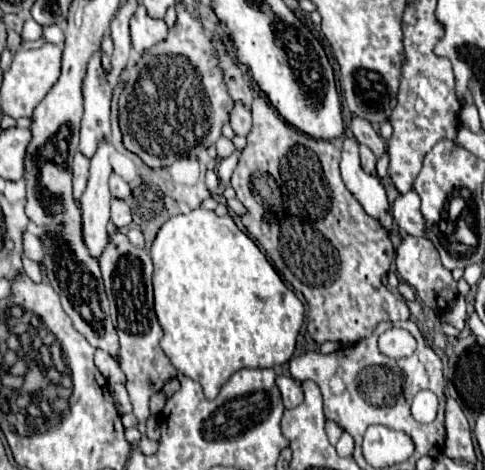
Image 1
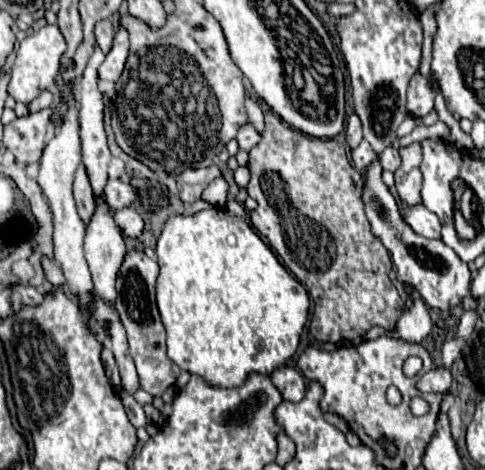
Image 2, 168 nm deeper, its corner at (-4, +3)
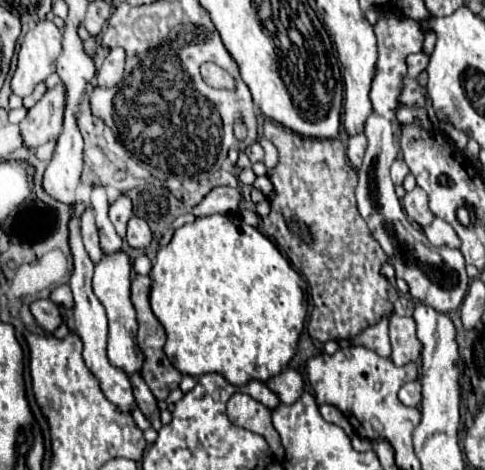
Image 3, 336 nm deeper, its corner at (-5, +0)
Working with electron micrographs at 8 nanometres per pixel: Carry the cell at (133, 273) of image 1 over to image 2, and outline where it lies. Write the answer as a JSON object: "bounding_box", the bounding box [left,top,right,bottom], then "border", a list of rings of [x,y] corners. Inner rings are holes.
{"bounding_box":[115,249,181,397],"border":[[[129,249],[117,279],[115,279],[115,289],[117,289],[117,313],[121,317],[121,323],[127,329],[127,339],[129,339],[129,349],[131,357],[137,367],[139,375],[139,385],[153,397],[163,395],[179,377],[181,369],[167,357],[165,353],[165,327],[161,323],[157,303],[155,303],[155,279],[159,273],[159,265],[155,259],[147,257],[143,251]]]}

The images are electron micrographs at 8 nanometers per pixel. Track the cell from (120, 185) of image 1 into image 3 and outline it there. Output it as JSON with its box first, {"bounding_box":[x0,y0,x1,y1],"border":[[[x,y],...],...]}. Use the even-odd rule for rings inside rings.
{"bounding_box":[110,196,132,238],"border":[[[120,196],[112,206],[110,206],[110,220],[118,232],[120,238],[126,236],[126,222],[132,218],[132,202],[128,196]]]}

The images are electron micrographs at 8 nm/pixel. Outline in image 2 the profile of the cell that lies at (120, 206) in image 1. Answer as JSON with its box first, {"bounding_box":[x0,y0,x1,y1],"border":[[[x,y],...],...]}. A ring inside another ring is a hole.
{"bounding_box":[115,207,143,239],"border":[[[123,207],[123,209],[119,209],[119,211],[115,213],[115,221],[117,221],[117,225],[121,227],[123,235],[127,235],[127,237],[131,237],[131,239],[139,237],[141,231],[143,231],[143,219],[139,217],[139,213],[137,213],[133,207]]]}

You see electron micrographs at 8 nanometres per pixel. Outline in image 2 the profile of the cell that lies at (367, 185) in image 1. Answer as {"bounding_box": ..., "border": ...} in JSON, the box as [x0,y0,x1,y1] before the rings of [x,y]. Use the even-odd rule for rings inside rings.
{"bounding_box":[345,113,363,149],"border":[[[355,113],[347,119],[347,129],[345,129],[345,133],[347,133],[347,143],[349,143],[349,147],[355,149],[355,147],[361,143],[361,139],[363,139],[361,121],[359,121],[359,117],[357,117]]]}

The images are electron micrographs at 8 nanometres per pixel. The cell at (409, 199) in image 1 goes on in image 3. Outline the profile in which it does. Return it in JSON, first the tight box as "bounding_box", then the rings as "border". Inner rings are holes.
{"bounding_box":[424,218,460,248],"border":[[[436,218],[436,220],[430,224],[430,228],[424,228],[424,234],[426,234],[426,238],[428,238],[434,246],[460,248],[460,238],[458,238],[458,234],[454,232],[454,228],[452,228],[448,222],[444,222],[444,220],[440,220],[440,218]]]}

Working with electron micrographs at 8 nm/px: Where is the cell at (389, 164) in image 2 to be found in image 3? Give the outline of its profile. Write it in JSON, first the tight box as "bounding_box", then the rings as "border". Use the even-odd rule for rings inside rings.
{"bounding_box":[392,158,408,184],"border":[[[398,158],[394,164],[392,164],[392,182],[394,184],[402,184],[404,178],[408,174],[408,168],[406,168],[406,162],[402,158]]]}

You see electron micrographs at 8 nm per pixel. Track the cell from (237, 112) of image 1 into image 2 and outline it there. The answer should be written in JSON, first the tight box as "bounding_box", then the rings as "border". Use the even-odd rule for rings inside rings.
{"bounding_box":[237,121,261,151],"border":[[[247,121],[245,125],[241,125],[239,127],[239,135],[237,135],[237,141],[239,141],[239,147],[243,149],[243,151],[249,151],[253,145],[257,145],[257,141],[259,141],[261,137],[259,137],[259,133],[255,131],[255,127]]]}

